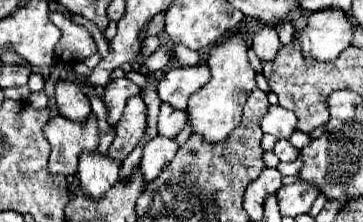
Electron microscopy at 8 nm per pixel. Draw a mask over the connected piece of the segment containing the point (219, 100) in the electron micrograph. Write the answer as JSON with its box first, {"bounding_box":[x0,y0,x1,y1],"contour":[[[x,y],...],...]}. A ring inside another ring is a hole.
{"bounding_box":[189,34,255,142],"contour":[[[233,34],[221,44],[213,46],[207,58],[207,68],[211,72],[211,80],[189,98],[189,122],[193,126],[193,132],[203,134],[207,142],[221,142],[231,134],[231,130],[235,130],[235,126],[239,126],[247,94],[251,94],[251,90],[255,88],[255,70],[247,60],[245,34]]]}

